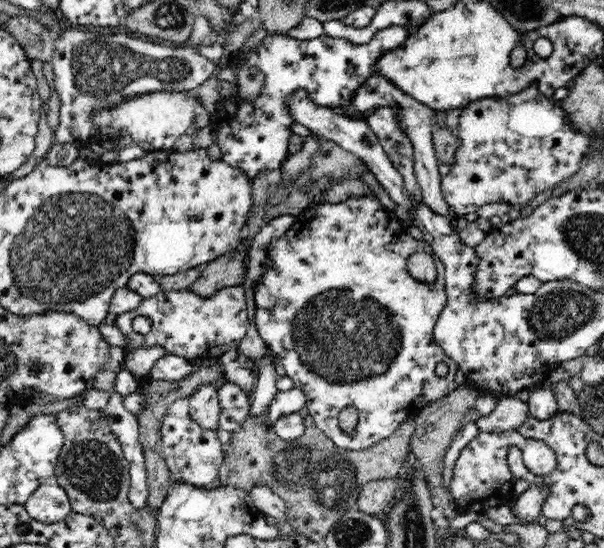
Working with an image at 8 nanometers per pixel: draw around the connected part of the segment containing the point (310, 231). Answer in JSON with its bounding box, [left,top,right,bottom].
[253,194,459,451]

